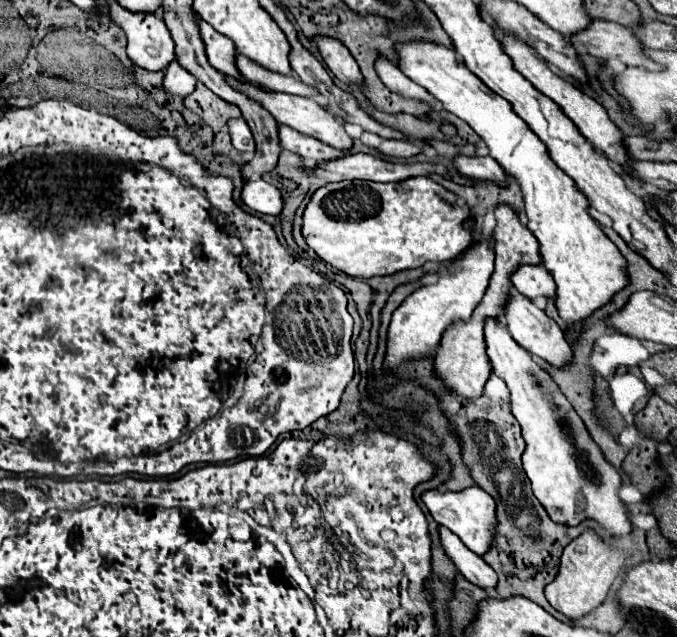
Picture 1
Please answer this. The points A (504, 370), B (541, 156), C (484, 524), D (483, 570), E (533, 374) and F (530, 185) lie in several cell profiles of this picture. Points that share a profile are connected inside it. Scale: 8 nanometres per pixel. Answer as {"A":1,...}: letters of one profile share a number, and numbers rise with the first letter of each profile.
{"A":1,"B":2,"C":3,"D":4,"E":1,"F":2}

